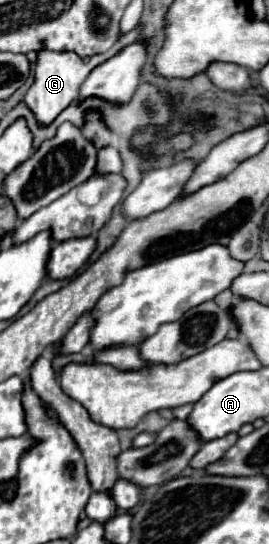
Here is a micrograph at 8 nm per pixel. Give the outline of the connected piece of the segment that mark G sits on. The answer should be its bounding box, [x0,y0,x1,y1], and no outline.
[24,27,142,125]

